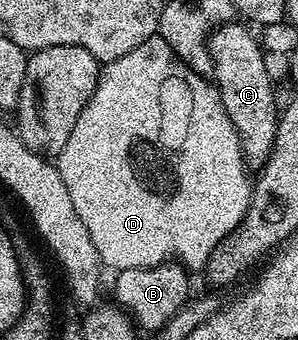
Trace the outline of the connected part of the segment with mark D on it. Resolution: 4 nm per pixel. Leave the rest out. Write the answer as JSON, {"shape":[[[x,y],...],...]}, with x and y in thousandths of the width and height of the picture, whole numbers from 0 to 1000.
{"shape":[[[534,106],[480,118],[446,150],[426,153],[426,165],[399,165],[399,176],[349,185],[326,232],[326,256],[305,282],[305,294],[265,329],[265,353],[252,376],[238,376],[238,400],[225,424],[188,456],[185,485],[211,518],[211,541],[225,541],[225,565],[238,565],[238,600],[252,600],[252,624],[279,659],[292,659],[292,682],[305,682],[305,718],[319,718],[319,741],[332,741],[342,774],[366,782],[379,800],[413,794],[503,794],[510,782],[550,782],[570,765],[604,765],[638,797],[685,797],[701,776],[701,756],[721,741],[721,729],[765,694],[782,674],[815,650],[822,626],[836,618],[836,594],[849,585],[852,526],[836,526],[839,491],[822,471],[822,453],[809,441],[809,400],[799,394],[789,365],[775,359],[775,341],[762,335],[762,318],[748,312],[738,271],[725,250],[698,226],[668,221]]]}

